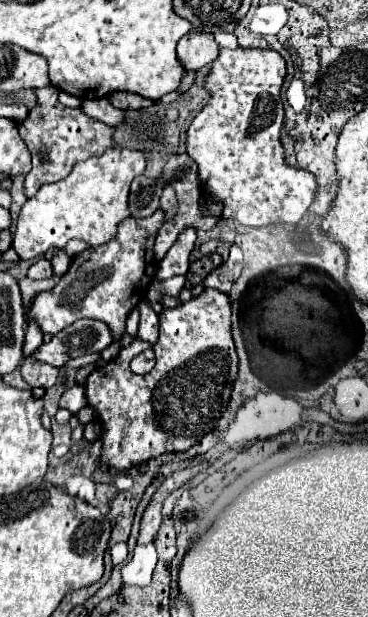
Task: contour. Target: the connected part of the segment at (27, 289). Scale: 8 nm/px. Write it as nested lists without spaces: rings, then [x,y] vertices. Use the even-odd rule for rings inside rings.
[[[52,276],[52,278],[46,278],[46,280],[30,280],[30,278],[22,278],[18,284],[20,284],[20,290],[22,290],[22,300],[24,300],[24,306],[30,308],[32,306],[32,296],[36,296],[38,292],[46,292],[46,290],[52,290],[56,284],[58,284],[58,276]]]

